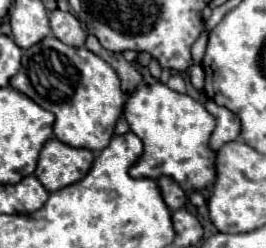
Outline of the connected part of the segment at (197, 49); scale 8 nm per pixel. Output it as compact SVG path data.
M203 31L191 48L191 55L195 64L201 65L208 41L208 33Z

